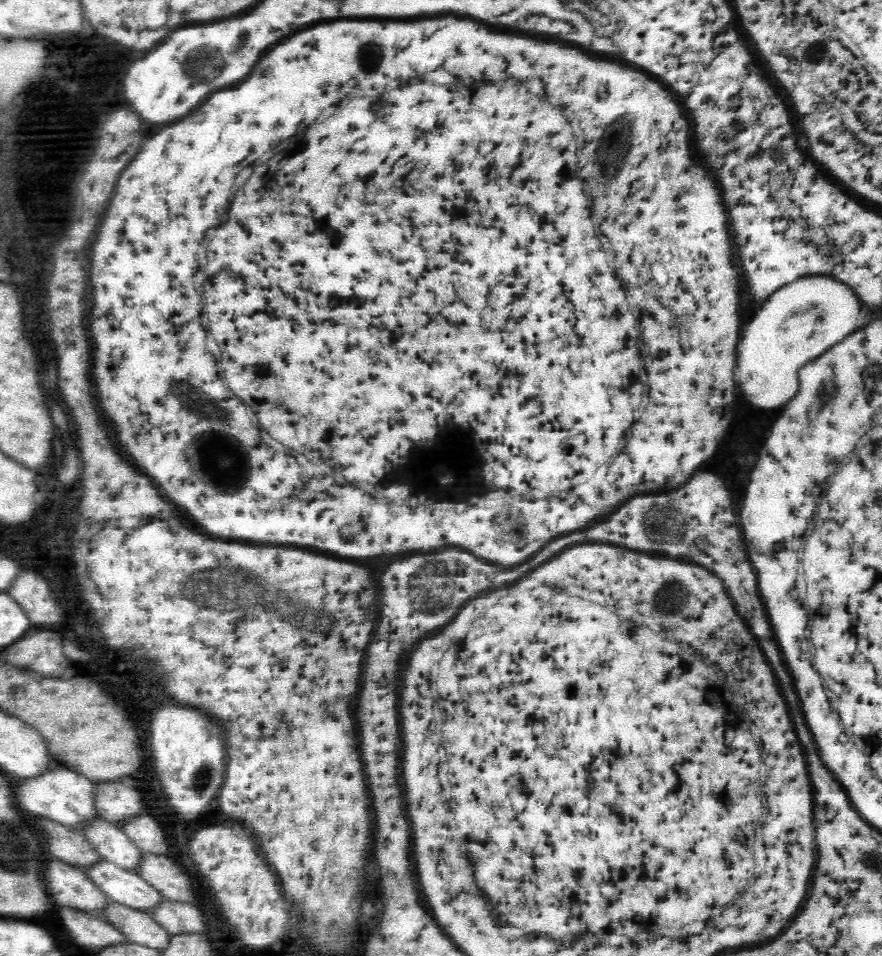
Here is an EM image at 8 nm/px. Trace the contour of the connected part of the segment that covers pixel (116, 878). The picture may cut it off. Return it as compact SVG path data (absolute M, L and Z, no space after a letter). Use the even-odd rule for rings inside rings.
M102 859L83 869L86 876L114 902L128 908L149 912L163 904L163 895L140 874L124 870Z

